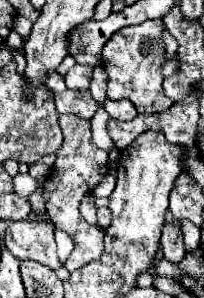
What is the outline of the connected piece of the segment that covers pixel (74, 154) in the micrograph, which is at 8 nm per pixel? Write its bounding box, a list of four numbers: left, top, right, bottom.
[43,115,107,271]

